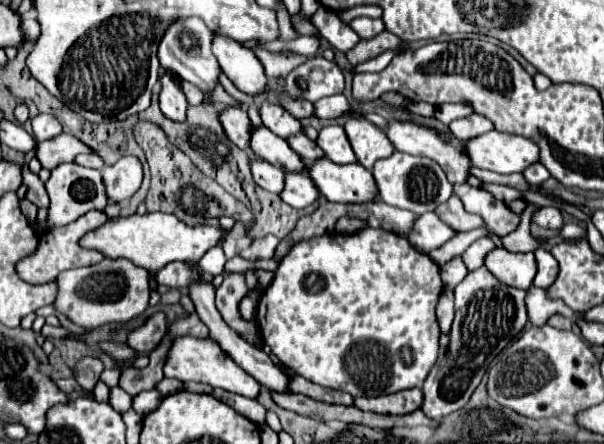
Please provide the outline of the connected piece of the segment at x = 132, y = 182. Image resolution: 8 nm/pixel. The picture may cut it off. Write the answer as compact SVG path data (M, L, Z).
M123 156L115 164L103 168L103 184L107 196L109 200L115 202L131 198L139 190L141 178L143 178L143 166L137 156Z

